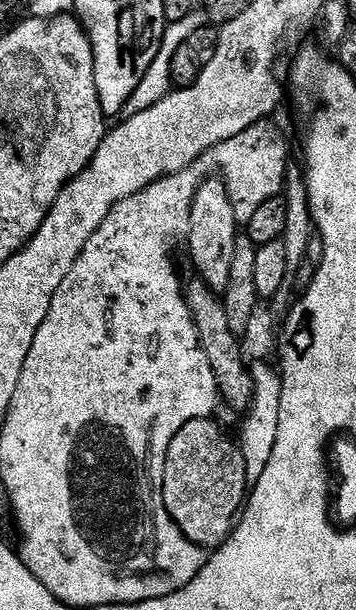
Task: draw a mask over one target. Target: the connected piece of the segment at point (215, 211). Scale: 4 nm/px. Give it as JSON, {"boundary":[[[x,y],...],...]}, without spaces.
{"boundary":[[[208,177],[200,184],[199,190],[196,191],[196,197],[192,202],[192,229],[190,232],[190,240],[192,239],[192,247],[197,259],[200,261],[200,269],[204,273],[204,279],[209,288],[216,287],[227,288],[233,282],[232,266],[236,263],[236,234],[241,234],[242,223],[236,220],[237,204],[234,202],[234,196],[230,190],[229,184],[223,178]]]}

